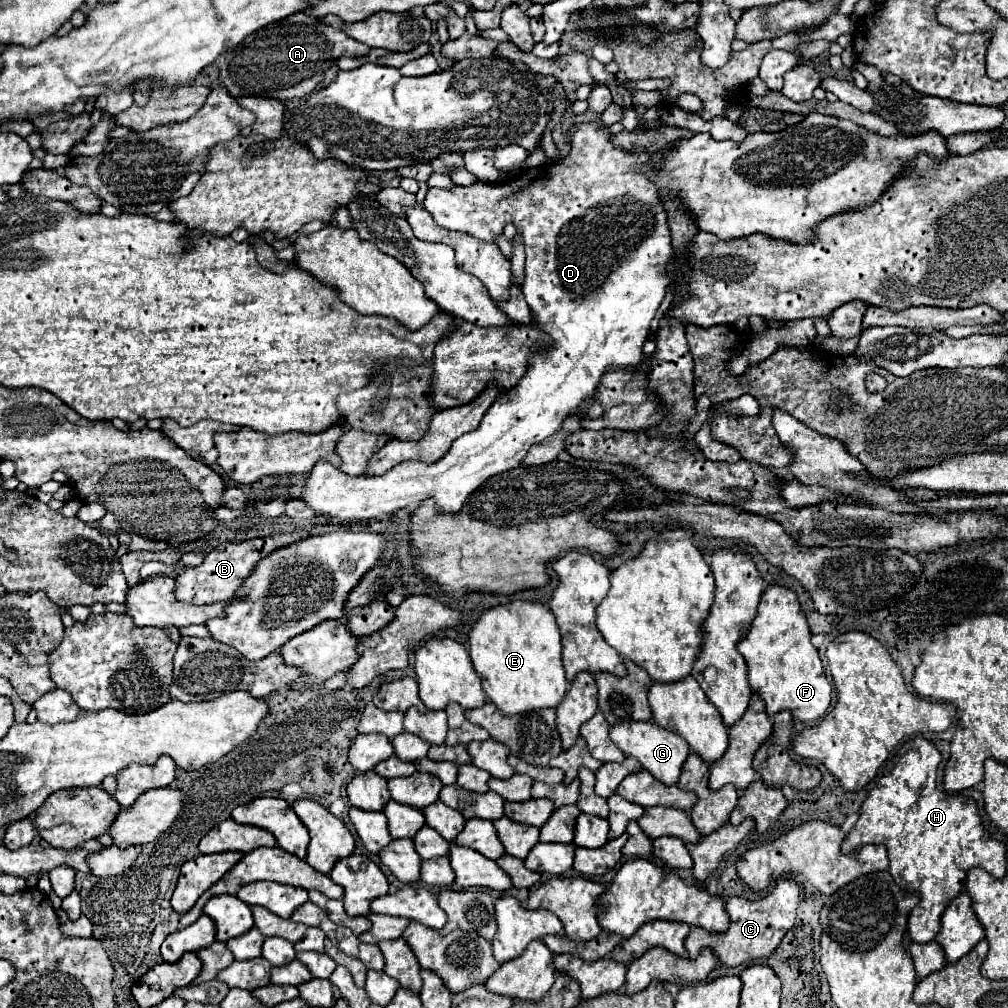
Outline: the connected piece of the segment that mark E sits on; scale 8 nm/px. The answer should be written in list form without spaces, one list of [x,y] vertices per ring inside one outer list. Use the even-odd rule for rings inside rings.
[[[514,600],[486,610],[468,636],[470,658],[482,680],[482,690],[502,714],[556,708],[566,696],[566,676],[560,662],[560,632],[548,606]]]

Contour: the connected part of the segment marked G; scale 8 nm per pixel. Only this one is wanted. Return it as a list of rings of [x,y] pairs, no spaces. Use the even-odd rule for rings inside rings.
[[[622,722],[620,726],[610,728],[610,738],[626,756],[636,758],[644,770],[648,770],[656,780],[664,782],[666,786],[674,786],[678,782],[682,764],[690,754],[690,748],[684,738],[670,730],[664,730],[656,722]]]

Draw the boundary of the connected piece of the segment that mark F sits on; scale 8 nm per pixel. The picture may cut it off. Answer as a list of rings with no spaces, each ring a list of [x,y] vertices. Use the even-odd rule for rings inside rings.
[[[770,586],[760,598],[758,616],[754,618],[748,636],[738,644],[738,650],[748,664],[748,682],[752,690],[762,696],[770,718],[780,710],[790,710],[798,720],[814,722],[830,708],[832,686],[810,636],[796,594],[782,586]]]

